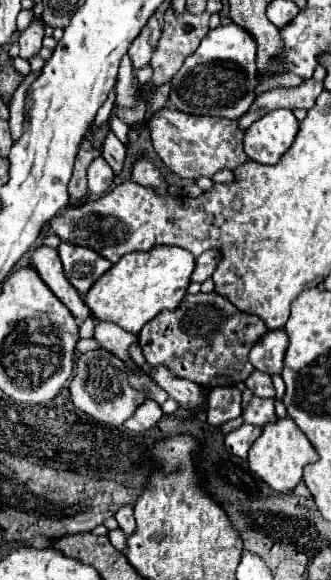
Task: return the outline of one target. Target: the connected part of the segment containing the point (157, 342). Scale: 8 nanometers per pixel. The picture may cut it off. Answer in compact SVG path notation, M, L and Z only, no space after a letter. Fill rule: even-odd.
M216 293L186 295L176 311L160 311L152 323L138 333L138 343L146 363L164 365L172 375L190 379L202 387L234 387L254 371L248 361L250 349L266 333L264 321L256 315L242 315L236 307Z

